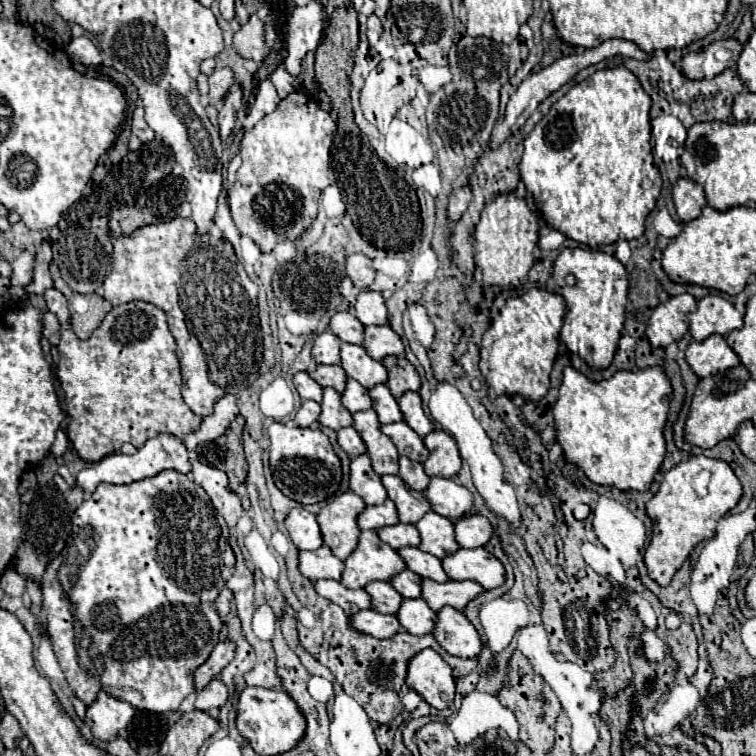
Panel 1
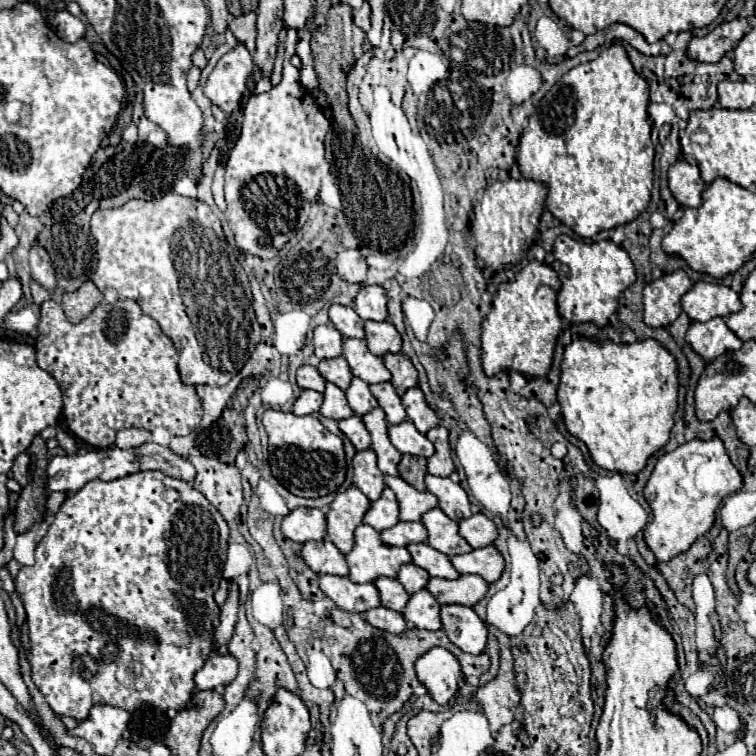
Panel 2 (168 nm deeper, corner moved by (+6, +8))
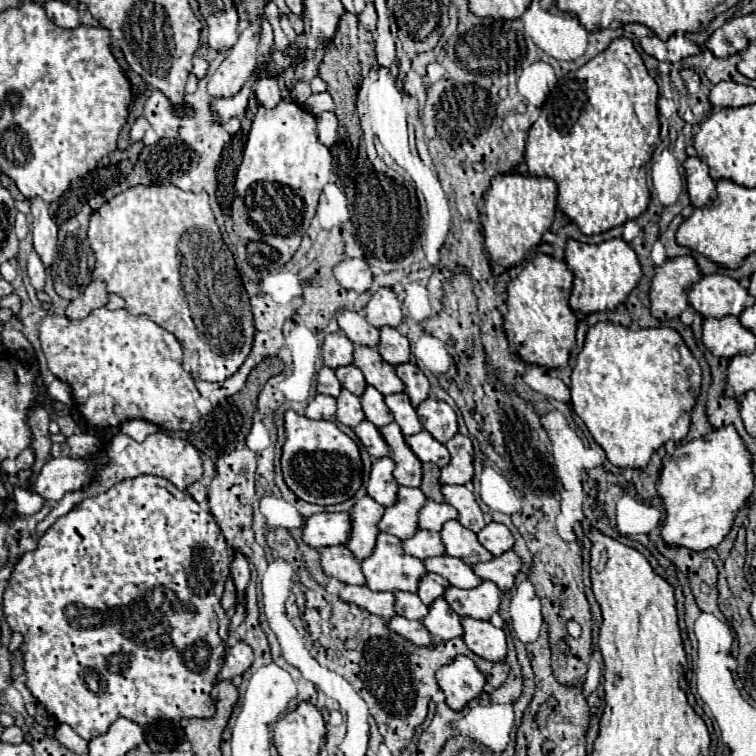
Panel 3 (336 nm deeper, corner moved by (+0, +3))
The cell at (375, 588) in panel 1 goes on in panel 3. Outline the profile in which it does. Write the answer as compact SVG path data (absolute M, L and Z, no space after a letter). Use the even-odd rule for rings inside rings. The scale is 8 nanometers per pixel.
M398 591L396 595L396 613L406 619L424 619L428 615L428 607L418 599L416 593Z

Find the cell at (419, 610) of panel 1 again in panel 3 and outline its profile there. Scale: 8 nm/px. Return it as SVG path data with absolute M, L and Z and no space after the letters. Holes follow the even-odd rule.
M436 599L430 605L426 619L422 619L424 627L438 639L448 641L454 637L462 637L462 619L460 615L446 603L446 599Z

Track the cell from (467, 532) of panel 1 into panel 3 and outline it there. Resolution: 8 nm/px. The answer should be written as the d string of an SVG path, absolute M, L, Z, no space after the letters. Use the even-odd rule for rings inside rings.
M494 521L488 523L488 525L478 533L478 541L480 541L494 557L510 551L512 545L514 545L514 537L512 537L510 529L508 529L506 525L494 523Z

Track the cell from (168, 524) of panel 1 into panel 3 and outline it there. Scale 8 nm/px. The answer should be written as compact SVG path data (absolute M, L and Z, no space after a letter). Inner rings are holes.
M138 475L134 479L124 479L112 485L106 493L86 497L78 503L70 513L56 523L38 539L38 547L34 551L24 553L8 579L8 587L4 589L2 609L6 623L12 631L22 633L24 641L20 645L24 657L24 675L26 687L32 697L46 709L50 717L58 723L70 725L82 739L90 741L98 735L104 735L108 727L118 719L126 717L138 725L148 725L158 719L180 721L192 717L212 717L216 713L214 701L210 697L212 687L216 685L218 671L222 669L226 655L226 635L228 635L228 617L220 605L220 597L224 593L224 581L230 575L230 557L228 557L226 539L222 539L222 531L216 519L202 509L190 493L176 489L170 481L156 475Z

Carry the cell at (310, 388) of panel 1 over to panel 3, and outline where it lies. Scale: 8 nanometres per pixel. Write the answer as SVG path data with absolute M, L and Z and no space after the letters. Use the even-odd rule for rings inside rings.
M322 367L322 369L320 369L316 389L318 389L318 393L324 393L324 395L330 395L330 397L338 397L338 395L340 395L342 385L340 385L340 381L336 379L334 369L330 369L330 367Z

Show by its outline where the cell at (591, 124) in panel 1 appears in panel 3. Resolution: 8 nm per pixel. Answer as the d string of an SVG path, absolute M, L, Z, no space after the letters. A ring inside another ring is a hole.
M618 37L586 65L558 79L540 111L540 117L530 127L530 135L526 139L528 173L534 177L552 177L556 181L560 211L568 215L584 235L604 233L646 211L650 201L646 163L652 157L660 133L656 103L658 85L648 73L632 39Z

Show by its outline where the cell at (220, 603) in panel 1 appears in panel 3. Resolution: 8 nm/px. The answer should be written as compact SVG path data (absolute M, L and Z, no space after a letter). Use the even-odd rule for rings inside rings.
M228 577L226 579L226 589L224 589L224 595L222 595L222 607L226 611L230 611L234 605L236 605L236 587L234 587L234 581Z

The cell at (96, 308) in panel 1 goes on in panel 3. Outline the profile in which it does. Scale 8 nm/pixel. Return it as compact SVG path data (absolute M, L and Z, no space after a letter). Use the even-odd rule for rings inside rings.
M92 281L84 293L80 293L70 305L66 307L66 317L68 319L84 319L90 311L104 307L106 305L106 285L102 281Z

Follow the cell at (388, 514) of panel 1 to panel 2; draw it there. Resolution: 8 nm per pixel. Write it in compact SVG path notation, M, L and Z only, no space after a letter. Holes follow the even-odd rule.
M384 488L382 496L370 504L368 512L362 518L364 524L372 526L374 530L386 530L398 522L398 502L390 488Z

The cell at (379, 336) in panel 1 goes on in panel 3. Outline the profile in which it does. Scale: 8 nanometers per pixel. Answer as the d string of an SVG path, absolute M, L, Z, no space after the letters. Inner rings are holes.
M382 327L378 353L382 355L384 361L388 361L394 367L400 363L408 363L410 361L408 339L404 335L400 335L398 329L394 329L394 327Z

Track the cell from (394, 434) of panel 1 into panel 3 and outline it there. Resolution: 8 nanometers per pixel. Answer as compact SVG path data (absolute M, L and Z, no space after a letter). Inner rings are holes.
M420 431L420 433L412 435L412 437L406 437L406 443L414 451L414 455L420 461L424 461L424 463L426 461L432 461L438 467L446 467L448 461L450 461L448 449L442 443L438 443L428 431Z

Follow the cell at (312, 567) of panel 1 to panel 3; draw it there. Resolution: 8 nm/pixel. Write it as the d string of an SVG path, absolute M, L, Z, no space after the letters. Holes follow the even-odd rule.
M346 545L322 547L320 555L322 555L322 569L326 571L326 575L336 577L348 585L366 585L366 577L360 569L360 561Z

